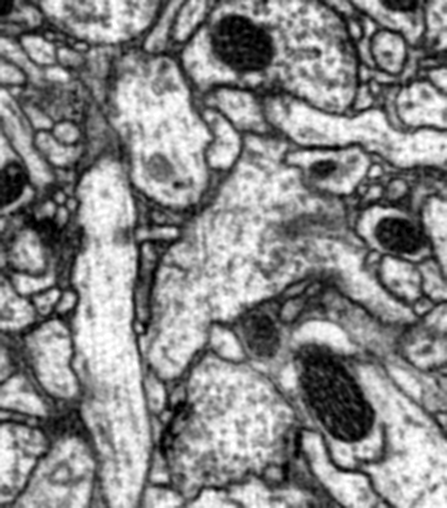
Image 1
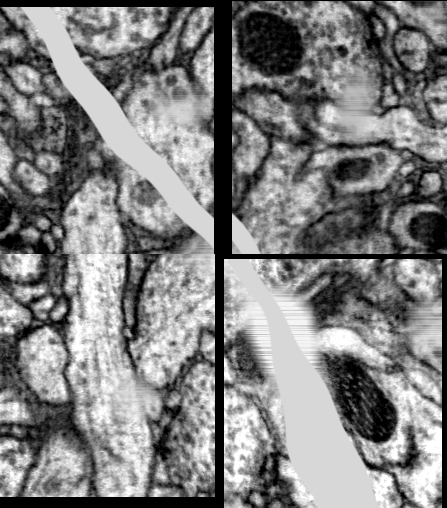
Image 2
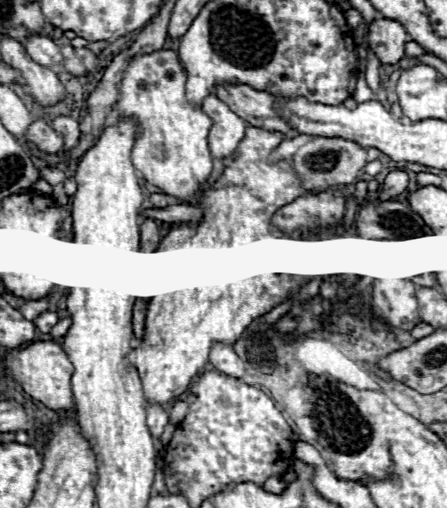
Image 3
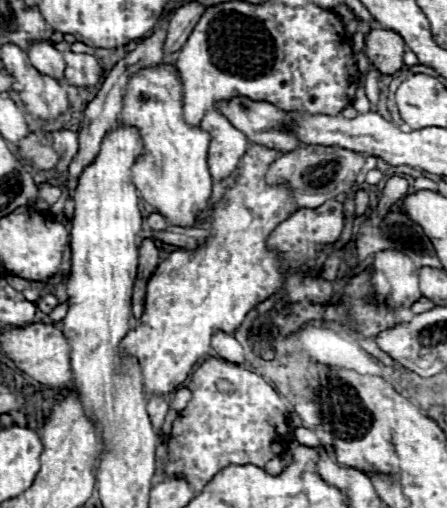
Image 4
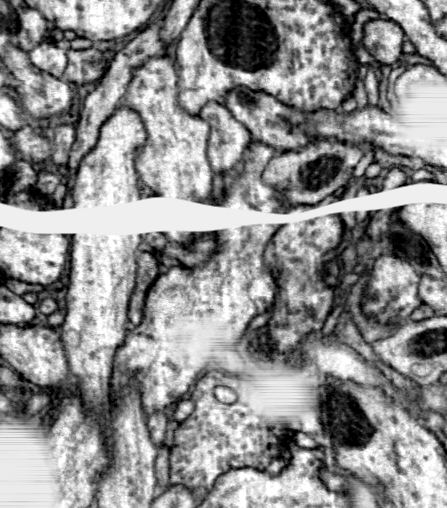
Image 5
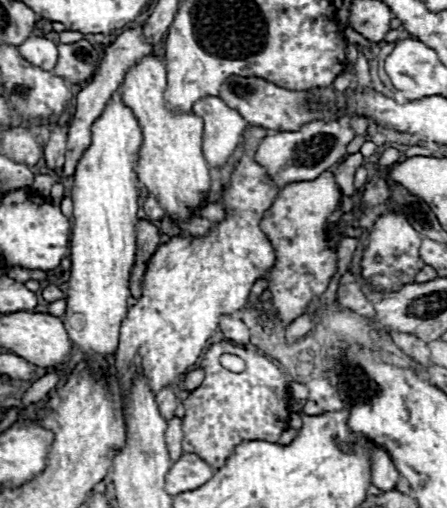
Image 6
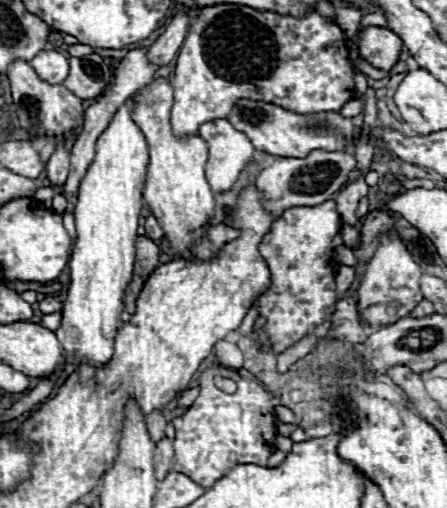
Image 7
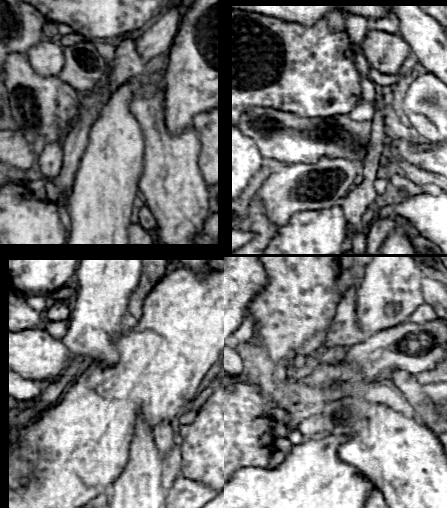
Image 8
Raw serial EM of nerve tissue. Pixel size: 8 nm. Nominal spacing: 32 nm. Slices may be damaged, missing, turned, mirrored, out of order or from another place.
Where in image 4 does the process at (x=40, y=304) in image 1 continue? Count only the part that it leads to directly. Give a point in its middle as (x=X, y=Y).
(x=47, y=303)

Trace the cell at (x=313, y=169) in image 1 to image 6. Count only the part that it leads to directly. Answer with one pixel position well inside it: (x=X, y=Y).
(x=290, y=157)

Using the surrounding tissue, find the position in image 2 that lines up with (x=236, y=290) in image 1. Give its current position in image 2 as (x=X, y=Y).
(x=232, y=308)

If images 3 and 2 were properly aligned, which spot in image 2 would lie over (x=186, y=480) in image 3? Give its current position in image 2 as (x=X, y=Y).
(x=185, y=470)

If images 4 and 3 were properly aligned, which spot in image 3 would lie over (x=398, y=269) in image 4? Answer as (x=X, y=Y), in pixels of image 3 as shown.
(x=397, y=291)

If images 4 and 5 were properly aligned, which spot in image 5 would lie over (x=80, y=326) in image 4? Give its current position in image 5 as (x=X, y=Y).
(x=80, y=330)

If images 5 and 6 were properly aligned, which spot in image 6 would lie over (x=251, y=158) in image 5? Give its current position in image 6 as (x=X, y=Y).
(x=246, y=141)

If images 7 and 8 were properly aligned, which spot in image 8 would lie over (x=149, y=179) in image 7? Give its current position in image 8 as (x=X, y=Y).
(x=143, y=168)

